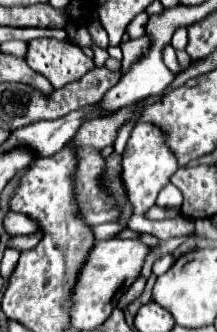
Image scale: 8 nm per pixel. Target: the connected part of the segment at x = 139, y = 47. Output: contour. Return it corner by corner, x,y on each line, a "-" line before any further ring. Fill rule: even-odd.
144,34
142,38
136,38
136,40
128,40
128,42
122,42
120,44
122,52
124,52
124,58
122,58
122,74
126,74
134,62
142,60
142,56
146,56
146,52
150,50
150,36

